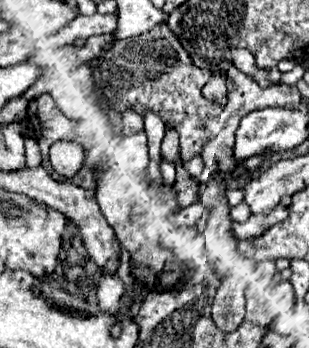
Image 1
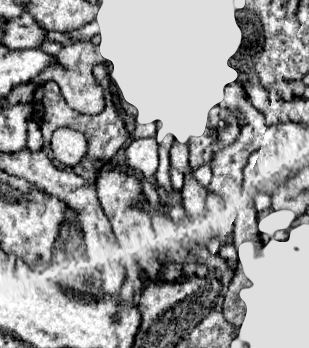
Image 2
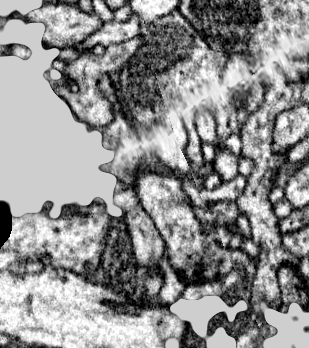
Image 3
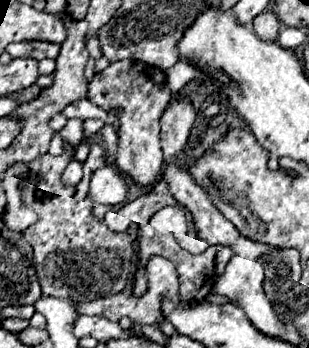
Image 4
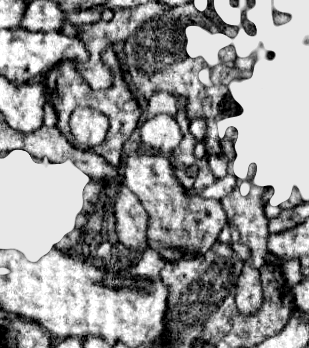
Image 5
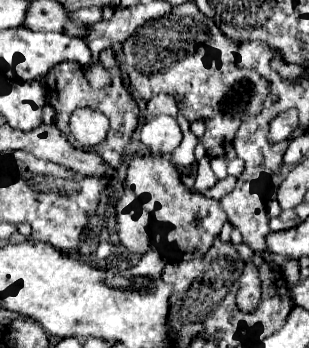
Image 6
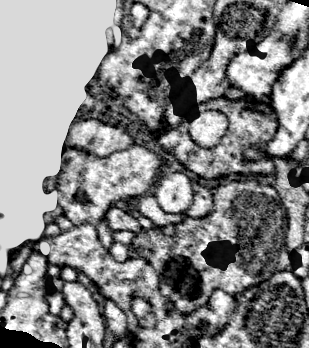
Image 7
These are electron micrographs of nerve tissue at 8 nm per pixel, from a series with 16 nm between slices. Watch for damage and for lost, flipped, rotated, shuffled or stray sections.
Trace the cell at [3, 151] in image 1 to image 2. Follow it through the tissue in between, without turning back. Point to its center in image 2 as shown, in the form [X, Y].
[7, 123]

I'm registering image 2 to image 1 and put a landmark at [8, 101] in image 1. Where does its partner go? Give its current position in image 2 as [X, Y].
[14, 85]

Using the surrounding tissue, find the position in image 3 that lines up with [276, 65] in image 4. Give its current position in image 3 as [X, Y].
[92, 346]

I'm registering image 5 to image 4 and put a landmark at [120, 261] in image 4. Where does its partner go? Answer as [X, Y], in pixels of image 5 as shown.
[140, 67]

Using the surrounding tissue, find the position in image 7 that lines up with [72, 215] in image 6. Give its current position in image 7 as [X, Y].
[130, 82]

